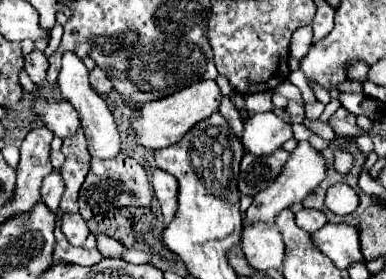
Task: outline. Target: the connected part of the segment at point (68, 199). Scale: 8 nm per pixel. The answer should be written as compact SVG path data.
M77 129L73 137L63 139L61 153L65 155L65 163L61 165L61 177L65 181L61 209L77 213L77 195L91 163L91 155L85 149L85 135L81 129Z

